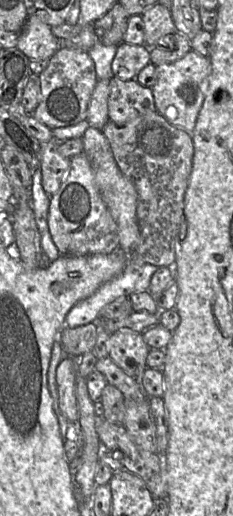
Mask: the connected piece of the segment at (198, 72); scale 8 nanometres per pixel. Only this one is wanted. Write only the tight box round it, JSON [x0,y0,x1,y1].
[151,51,211,135]

